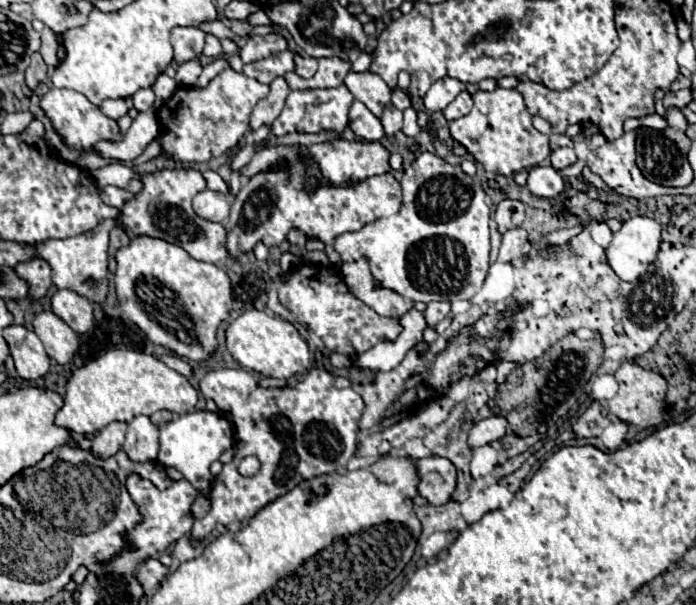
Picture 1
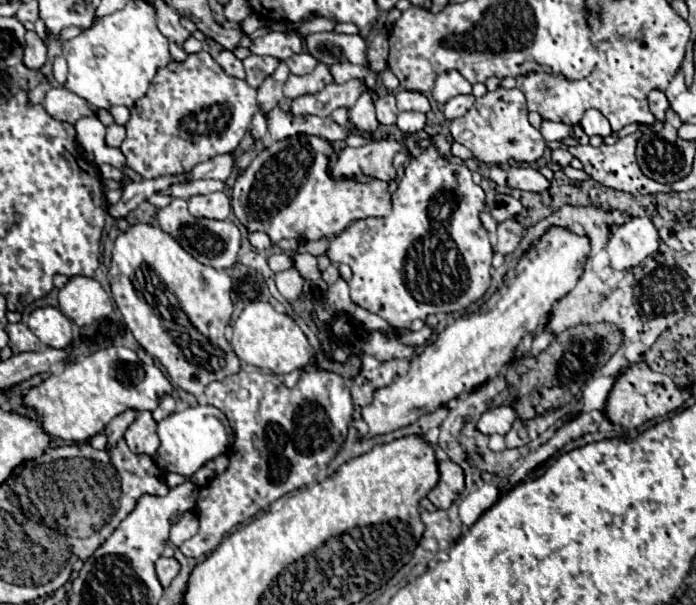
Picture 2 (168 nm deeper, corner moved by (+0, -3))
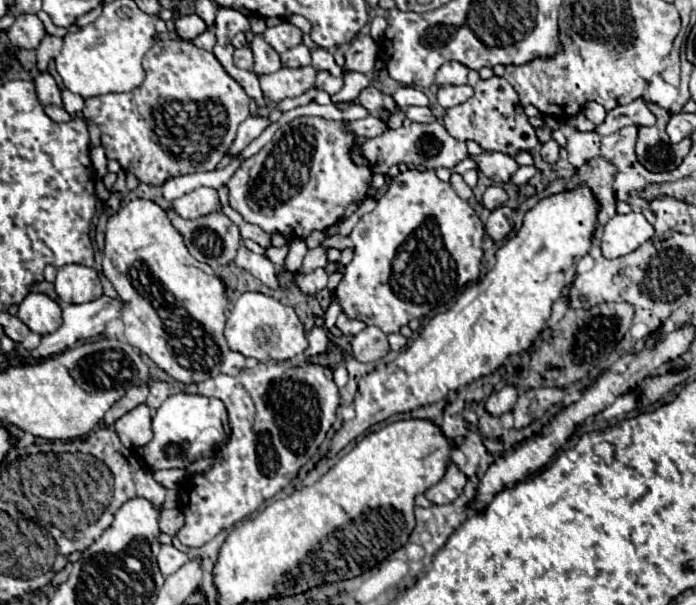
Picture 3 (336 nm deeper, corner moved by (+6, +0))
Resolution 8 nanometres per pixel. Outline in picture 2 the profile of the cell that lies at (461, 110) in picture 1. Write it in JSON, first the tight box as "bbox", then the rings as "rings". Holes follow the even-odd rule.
{"bbox":[444,95,474,121],"rings":[[[456,95],[450,101],[446,101],[444,115],[446,115],[446,119],[452,121],[456,117],[462,117],[472,105],[474,105],[474,95]]]}

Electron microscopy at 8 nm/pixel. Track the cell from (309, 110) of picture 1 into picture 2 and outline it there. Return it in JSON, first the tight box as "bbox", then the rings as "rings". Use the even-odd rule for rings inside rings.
{"bbox":[292,81,366,117],"rings":[[[348,81],[348,83],[332,83],[320,93],[314,95],[302,95],[292,101],[292,113],[294,115],[318,115],[328,117],[338,107],[352,107],[360,93],[366,89],[364,81]]]}

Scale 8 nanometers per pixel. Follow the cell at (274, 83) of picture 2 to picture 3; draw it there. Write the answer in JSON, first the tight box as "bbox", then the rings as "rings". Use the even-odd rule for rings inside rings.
{"bbox":[252,34,282,76],"rings":[[[256,34],[252,40],[252,52],[254,52],[254,74],[258,74],[258,76],[272,74],[282,68],[278,52],[272,46],[268,46],[266,42],[262,42],[260,34]]]}

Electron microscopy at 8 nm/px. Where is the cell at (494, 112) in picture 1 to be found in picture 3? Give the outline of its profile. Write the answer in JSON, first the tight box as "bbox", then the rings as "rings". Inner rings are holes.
{"bbox":[444,76,538,156],"rings":[[[498,76],[480,80],[470,100],[446,110],[444,126],[452,138],[460,142],[474,140],[486,152],[502,152],[508,156],[516,156],[522,150],[532,150],[534,146],[538,146],[536,130],[528,122],[524,108],[518,102],[516,90],[506,82],[506,78],[498,78]]]}

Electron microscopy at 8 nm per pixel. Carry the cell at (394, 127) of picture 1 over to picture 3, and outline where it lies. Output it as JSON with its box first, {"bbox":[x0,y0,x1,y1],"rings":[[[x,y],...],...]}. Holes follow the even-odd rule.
{"bbox":[358,86,384,114],"rings":[[[368,86],[362,90],[358,104],[362,104],[370,114],[378,114],[384,108],[384,94],[376,86]]]}

